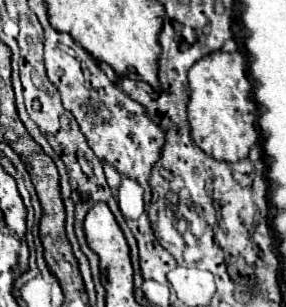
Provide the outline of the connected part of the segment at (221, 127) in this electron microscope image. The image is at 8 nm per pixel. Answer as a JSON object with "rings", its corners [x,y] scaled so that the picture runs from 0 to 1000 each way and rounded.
{"rings":[[[829,166],[731,173],[661,225],[661,407],[675,453],[717,498],[738,498],[752,518],[794,531],[857,518],[871,505],[871,485],[906,453],[892,407],[899,349],[857,225],[857,186]]]}

